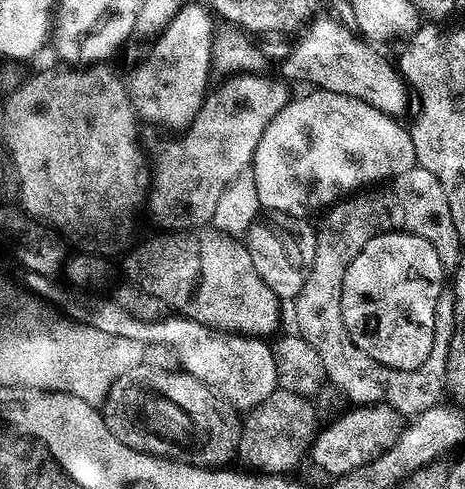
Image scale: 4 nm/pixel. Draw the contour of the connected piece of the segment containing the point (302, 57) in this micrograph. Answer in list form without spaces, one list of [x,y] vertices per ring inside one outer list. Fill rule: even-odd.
[[[330,17],[316,18],[296,39],[299,40],[295,48],[283,63],[282,74],[288,80],[300,79],[303,83],[311,83],[307,85],[312,88],[365,101],[365,105],[373,105],[392,117],[403,117],[406,113],[409,88],[396,64],[392,60],[390,63],[376,44]]]

